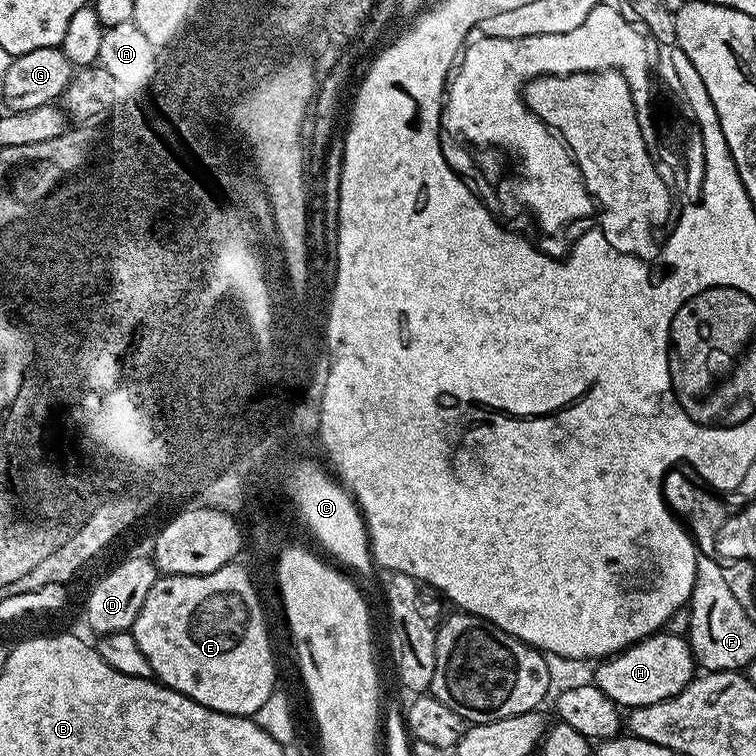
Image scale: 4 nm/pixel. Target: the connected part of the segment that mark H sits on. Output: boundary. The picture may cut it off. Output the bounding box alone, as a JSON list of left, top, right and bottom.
[595,630,698,710]

